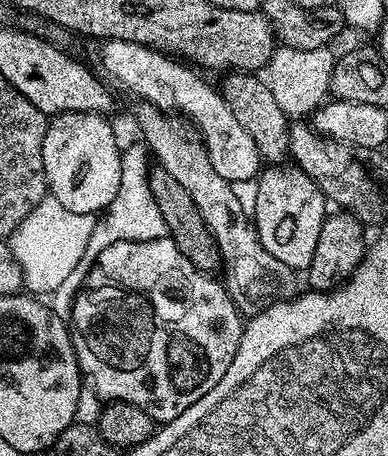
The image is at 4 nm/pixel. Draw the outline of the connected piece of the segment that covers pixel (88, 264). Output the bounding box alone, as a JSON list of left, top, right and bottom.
[49,142,168,322]

